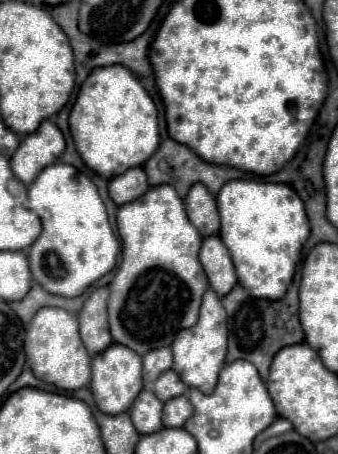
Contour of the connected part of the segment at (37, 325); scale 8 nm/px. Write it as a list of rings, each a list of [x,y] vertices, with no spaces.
[[[42,307],[26,327],[24,337],[26,363],[34,375],[58,389],[74,391],[90,385],[90,355],[78,335],[78,319],[66,309]]]

